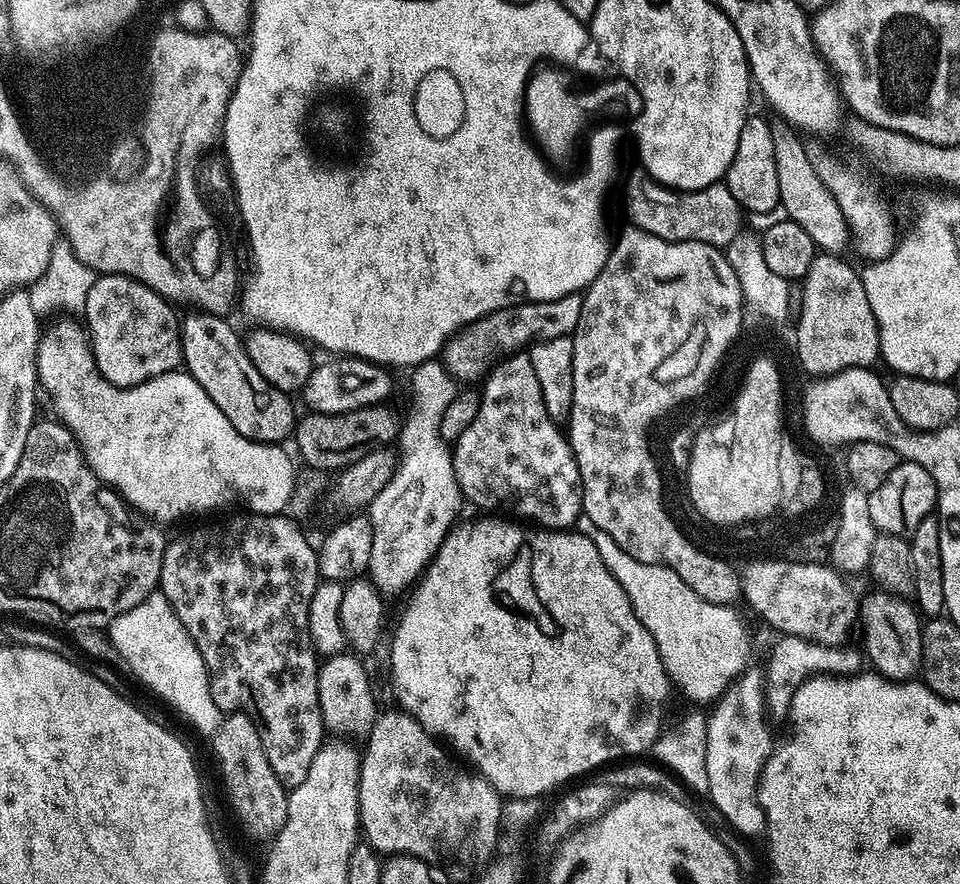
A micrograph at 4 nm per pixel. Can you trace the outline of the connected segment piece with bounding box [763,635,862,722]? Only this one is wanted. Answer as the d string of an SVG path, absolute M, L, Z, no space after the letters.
M781 635L780 641L772 648L772 653L768 656L768 672L763 673L764 677L764 706L767 715L773 721L780 720L780 722L787 721L788 707L794 698L794 694L798 690L798 686L802 686L802 682L806 682L809 676L817 674L855 674L861 671L862 656L859 651L856 652L852 648L844 646L829 646L827 644L815 644L812 640L804 640L801 636L786 636Z

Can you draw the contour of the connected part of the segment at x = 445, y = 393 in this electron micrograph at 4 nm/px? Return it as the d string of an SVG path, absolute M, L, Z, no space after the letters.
M436 358L416 365L411 369L410 376L412 409L398 435L398 444L408 453L399 459L396 473L372 499L366 512L374 534L367 575L385 598L403 597L419 581L424 569L432 563L432 557L457 523L456 515L462 505L460 487L452 465L452 448L449 441L440 437L442 414L446 406L454 402L458 381Z

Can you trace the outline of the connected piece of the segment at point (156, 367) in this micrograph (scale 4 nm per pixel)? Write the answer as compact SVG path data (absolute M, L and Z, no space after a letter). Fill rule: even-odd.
M103 273L94 280L82 314L96 365L106 382L133 388L181 367L181 323L173 308L163 296L129 276Z

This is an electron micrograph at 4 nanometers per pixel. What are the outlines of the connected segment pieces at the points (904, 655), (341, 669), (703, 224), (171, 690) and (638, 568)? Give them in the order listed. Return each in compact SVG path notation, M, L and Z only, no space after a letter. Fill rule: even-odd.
M872 590L858 604L859 621L864 624L863 655L873 669L889 680L910 680L920 672L922 662L922 616L905 597Z
M341 654L338 656L327 657L319 665L320 677L318 678L318 698L320 699L320 709L324 719L324 727L329 733L337 732L337 737L348 738L344 736L367 737L372 728L372 723L376 721L378 707L376 708L376 696L372 693L372 684L368 681L368 672L364 669L364 664L359 655Z
M636 166L629 174L628 185L624 188L624 208L632 219L629 221L635 227L663 240L697 240L724 250L727 249L728 243L742 232L742 209L724 182L711 184L693 192L682 192L667 188L652 179L643 167Z
M152 592L138 606L126 610L114 618L106 629L107 636L117 650L121 661L128 663L128 668L153 692L161 696L176 712L181 712L205 738L215 736L225 713L214 706L210 694L208 667L204 665L198 646L182 626L172 603L164 593Z
M581 515L578 531L589 536L598 546L598 554L602 554L602 562L618 578L622 590L630 598L634 606L634 614L650 630L654 642L658 646L658 654L662 658L662 666L666 670L669 681L688 700L697 700L700 704L711 705L720 699L732 681L749 667L748 632L740 621L735 607L726 604L706 602L674 570L664 564L647 564L638 562L638 558L630 558L606 530L598 530L590 518Z

